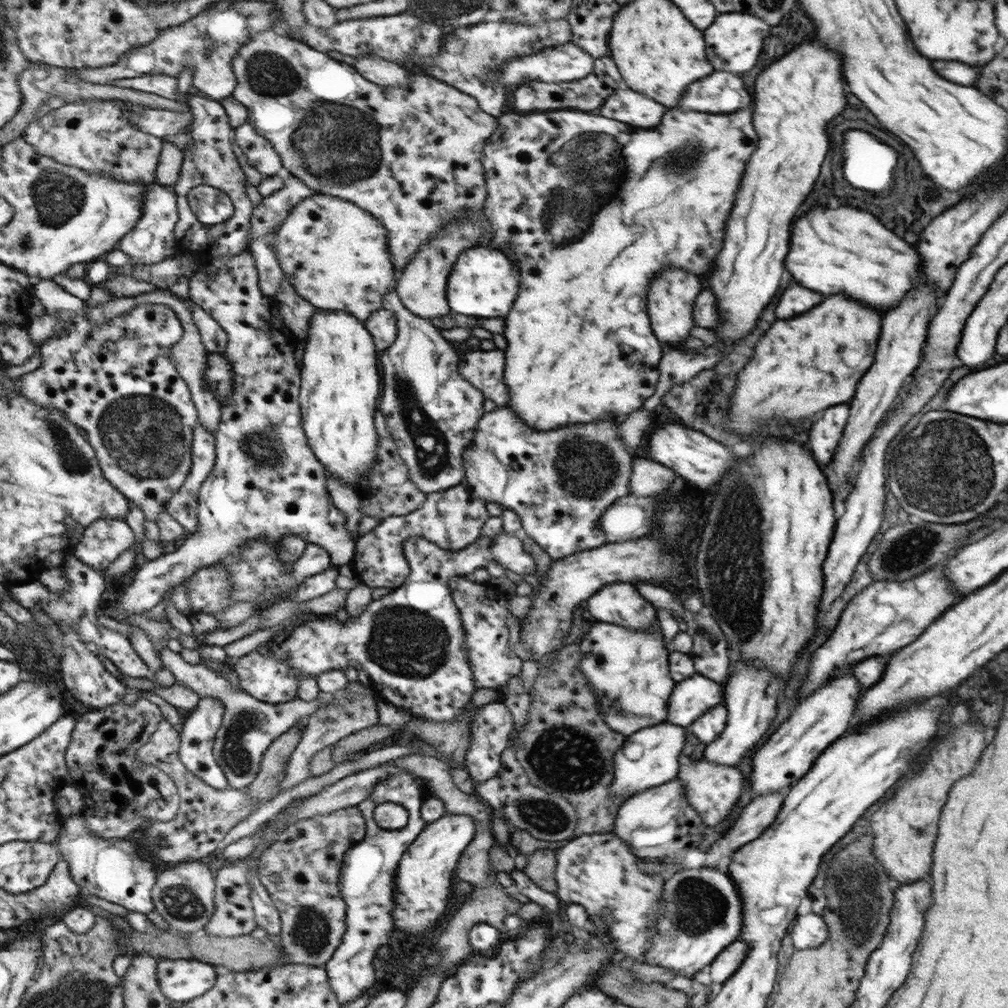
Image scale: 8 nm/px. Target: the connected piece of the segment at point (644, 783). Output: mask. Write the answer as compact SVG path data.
M664 722L630 735L614 756L615 778L610 786L612 798L631 797L676 778L683 763L682 752L688 739L689 729L689 727Z

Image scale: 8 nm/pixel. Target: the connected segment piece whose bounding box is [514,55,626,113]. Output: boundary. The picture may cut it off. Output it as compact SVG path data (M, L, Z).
M606 55L595 59L593 71L584 78L576 82L560 82L560 84L544 84L544 82L534 82L528 86L522 86L514 92L514 108L518 112L534 112L534 110L596 110L604 104L608 96L613 95L616 88L626 88L620 69L613 57Z

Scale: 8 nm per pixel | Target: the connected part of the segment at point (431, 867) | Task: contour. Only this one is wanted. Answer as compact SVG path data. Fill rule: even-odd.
M448 813L422 829L397 871L396 892L393 894L397 904L392 916L399 937L410 938L430 930L444 914L450 894L452 870L456 868L458 858L463 856L462 852L468 849L468 842L473 843L475 834L476 821L467 814Z

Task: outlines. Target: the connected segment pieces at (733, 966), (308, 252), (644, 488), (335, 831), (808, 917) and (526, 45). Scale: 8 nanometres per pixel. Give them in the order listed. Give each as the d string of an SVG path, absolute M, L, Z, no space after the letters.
M741 939L734 941L732 945L726 947L724 951L721 951L716 961L710 963L712 984L726 983L738 968L741 967L748 952L749 944L746 944L745 941Z
M319 193L314 197L307 198L298 206L294 207L294 210L285 220L281 231L278 233L277 240L275 240L275 248L276 252L278 252L279 259L283 264L286 276L292 279L297 291L303 297L306 297L319 309L327 311L348 311L362 322L368 319L370 315L375 314L384 307L385 294L391 289L391 287L394 287L397 282L398 272L393 263L392 253L389 252L389 232L386 230L385 225L383 225L377 217L372 216L357 204L338 198L337 196Z
M635 458L629 494L650 496L666 491L676 476L672 468L650 458Z
M354 806L326 816L301 820L287 828L274 846L268 849L262 860L262 881L281 911L283 933L279 937L279 943L285 948L291 962L326 967L344 942L346 931L349 931L349 904L342 895L341 882L348 854L365 838L365 832L364 817L360 809Z
M813 912L798 916L791 933L796 950L820 947L828 939L828 936L828 927L826 927L823 918Z
M567 17L553 19L536 25L522 25L512 21L480 22L480 24L453 28L444 40L444 46L433 62L414 68L420 74L445 81L454 88L470 96L477 97L480 107L487 113L498 118L502 114L506 102L506 87L497 81L493 70L499 68L514 56L536 54L548 47L562 46L571 42L572 27Z

